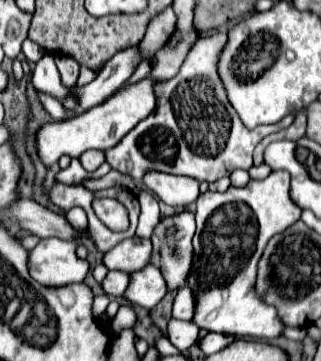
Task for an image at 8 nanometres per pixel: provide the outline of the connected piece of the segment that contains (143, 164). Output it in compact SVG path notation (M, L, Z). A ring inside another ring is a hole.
M219 30L211 36L199 38L179 74L157 84L155 112L141 120L117 146L105 152L113 170L131 176L135 184L141 182L145 170L161 170L167 174L191 176L199 182L215 182L223 176L229 176L237 168L249 170L253 166L255 146L267 134L279 132L293 122L291 114L277 124L257 126L255 130L245 130L245 126L241 126L241 120L225 98L225 90L217 74L217 54L223 50L227 34L228 30Z

